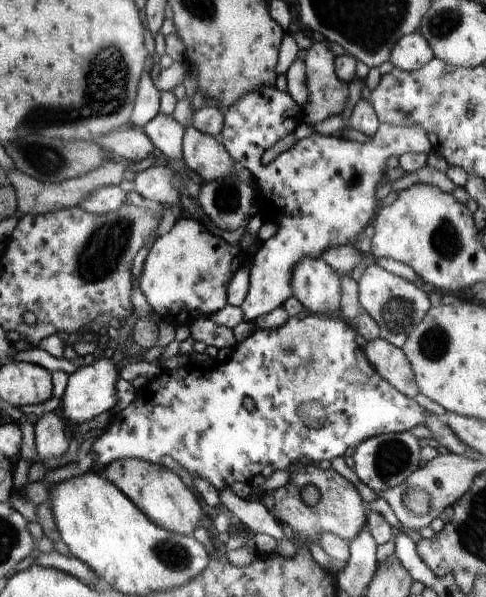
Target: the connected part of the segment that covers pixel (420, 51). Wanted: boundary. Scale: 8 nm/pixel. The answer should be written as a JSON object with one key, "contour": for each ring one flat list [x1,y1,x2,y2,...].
{"contour":[[412,33,395,42,389,61,405,72,420,70,429,60,436,58,433,50,420,34]]}

